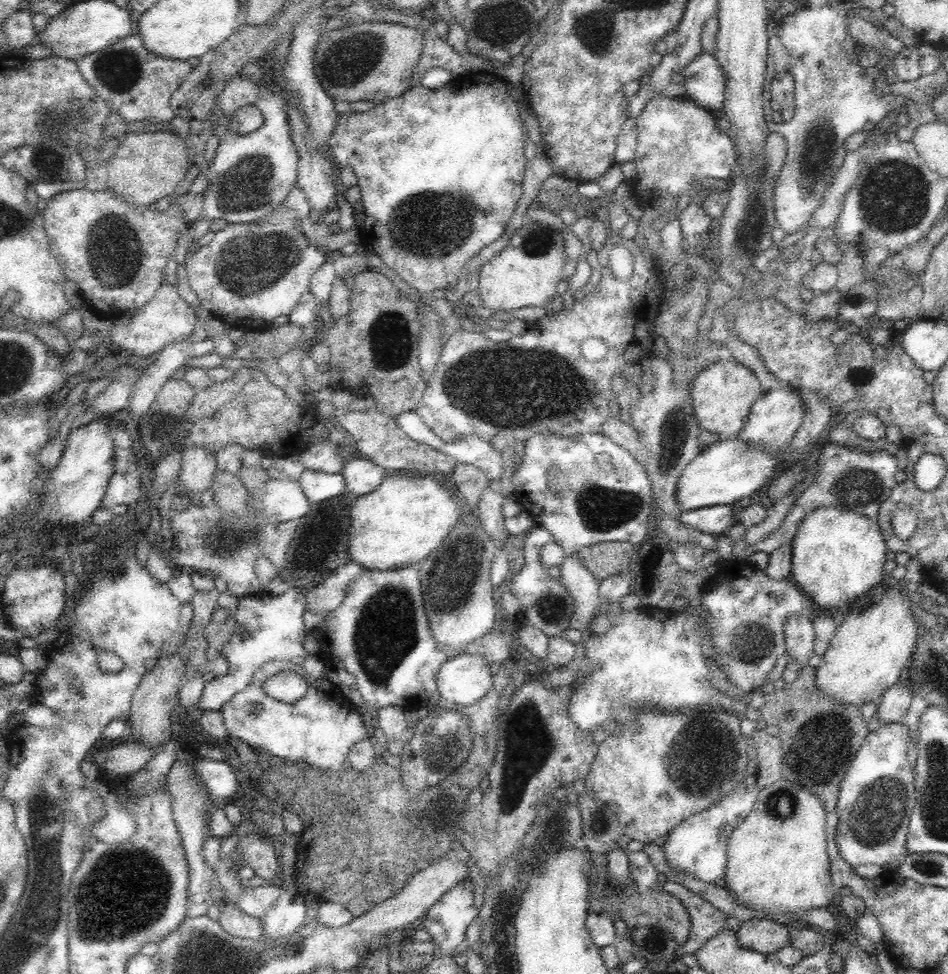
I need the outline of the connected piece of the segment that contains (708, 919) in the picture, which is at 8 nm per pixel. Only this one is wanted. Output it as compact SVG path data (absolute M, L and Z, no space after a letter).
M663 879L663 890L678 896L683 902L691 920L687 941L675 952L679 958L686 954L696 954L708 940L714 938L721 930L727 928L727 916L702 894L688 890L684 885Z

